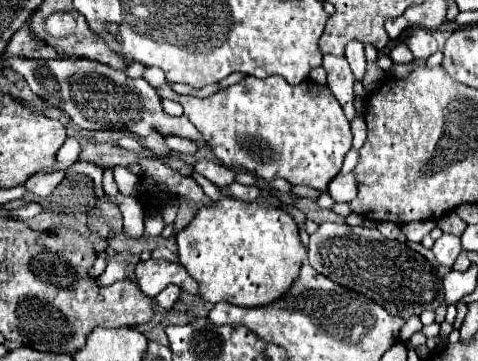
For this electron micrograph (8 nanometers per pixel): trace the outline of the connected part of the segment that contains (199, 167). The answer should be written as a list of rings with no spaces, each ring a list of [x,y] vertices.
[[[196,162],[194,164],[194,168],[196,168],[196,172],[198,174],[202,174],[204,178],[208,178],[210,182],[214,182],[216,186],[230,186],[232,182],[234,182],[234,170],[230,170],[230,168],[224,168],[224,166],[220,166],[220,164],[214,164],[214,162]]]

